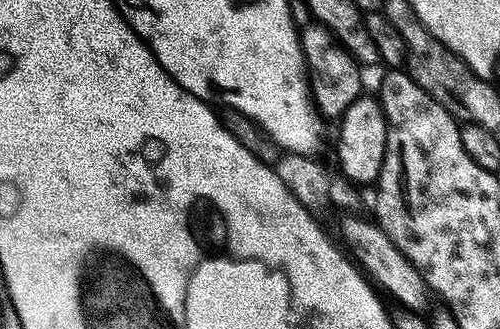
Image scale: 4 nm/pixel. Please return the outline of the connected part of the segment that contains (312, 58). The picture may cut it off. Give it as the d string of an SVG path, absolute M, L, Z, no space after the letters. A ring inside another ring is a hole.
M310 24L300 27L301 54L305 58L305 68L309 81L309 92L317 113L326 119L340 119L345 109L362 97L361 73L362 67L352 56L341 47L334 34L323 25Z

